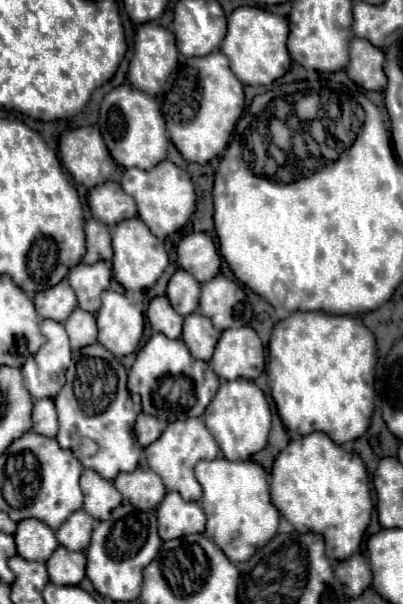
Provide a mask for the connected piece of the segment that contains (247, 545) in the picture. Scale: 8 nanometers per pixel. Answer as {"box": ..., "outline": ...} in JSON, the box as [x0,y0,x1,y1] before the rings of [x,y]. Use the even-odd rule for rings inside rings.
{"box":[195,458,279,562],"outline":[[[225,458],[199,460],[195,466],[195,478],[203,488],[201,506],[207,516],[205,536],[209,536],[233,562],[245,562],[253,552],[263,548],[279,526],[279,510],[271,502],[265,470],[247,460],[231,462]]]}

